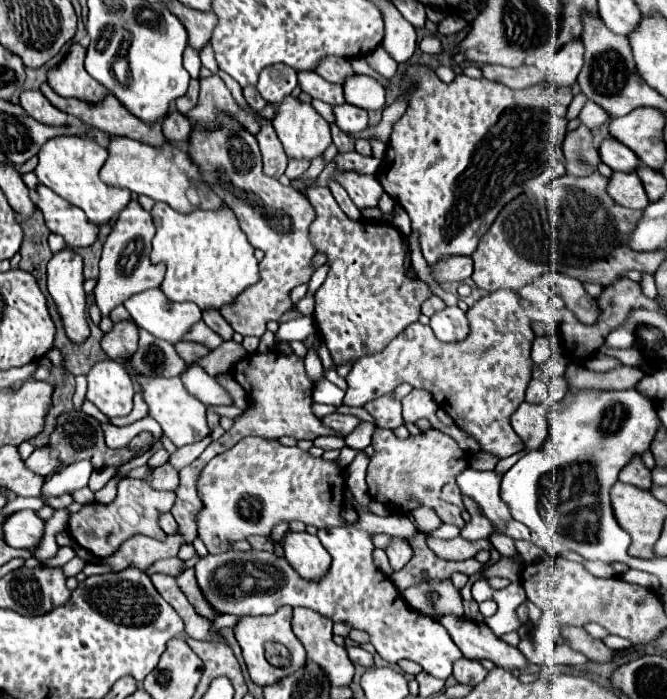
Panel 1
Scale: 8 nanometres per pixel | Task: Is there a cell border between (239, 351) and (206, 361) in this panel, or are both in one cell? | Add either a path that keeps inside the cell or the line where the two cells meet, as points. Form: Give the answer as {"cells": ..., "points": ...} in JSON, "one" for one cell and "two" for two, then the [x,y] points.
{"cells":"one","points":[[222,361]]}

